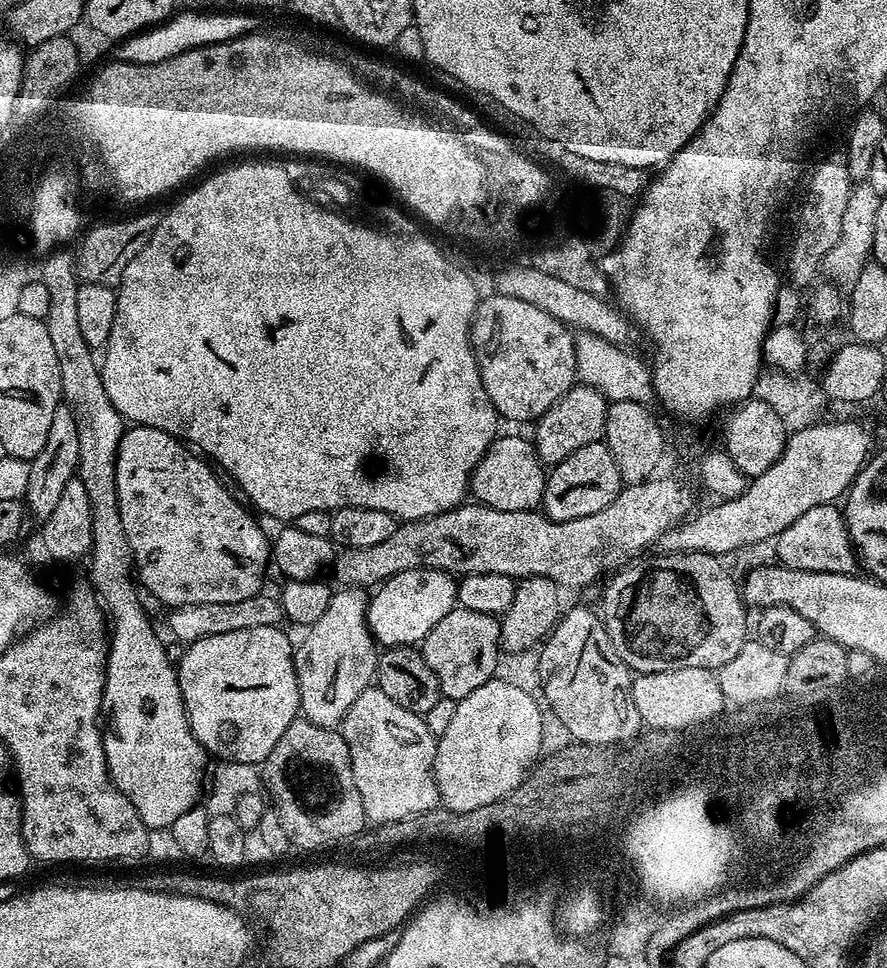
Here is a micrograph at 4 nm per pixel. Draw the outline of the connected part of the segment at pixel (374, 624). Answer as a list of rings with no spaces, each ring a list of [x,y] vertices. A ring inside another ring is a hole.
[[[441,568],[406,570],[384,581],[371,593],[368,601],[368,629],[376,637],[377,645],[385,649],[419,645],[426,638],[426,634],[430,634],[430,630],[434,630],[434,626],[438,626],[438,622],[442,622],[442,618],[446,618],[446,614],[450,614],[450,610],[457,607],[456,585],[453,573],[444,572]]]

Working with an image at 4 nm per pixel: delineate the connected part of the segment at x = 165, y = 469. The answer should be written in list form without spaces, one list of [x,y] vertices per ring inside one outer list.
[[[129,427],[118,446],[118,454],[116,455],[116,493],[118,494],[118,510],[122,520],[122,530],[128,539],[134,568],[138,573],[138,580],[143,591],[145,588],[154,599],[161,600],[162,603],[168,604],[167,606],[201,604],[202,602],[242,602],[242,598],[261,595],[263,588],[260,587],[264,584],[264,571],[270,568],[270,537],[268,533],[261,528],[259,519],[251,511],[248,511],[249,513],[244,512],[245,505],[236,501],[229,489],[224,489],[223,482],[212,473],[211,467],[213,468],[213,465],[207,459],[197,455],[187,443],[181,442],[176,437],[157,428]]]

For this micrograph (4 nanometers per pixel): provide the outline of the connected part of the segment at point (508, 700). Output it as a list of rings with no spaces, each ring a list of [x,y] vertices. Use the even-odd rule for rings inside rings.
[[[495,678],[487,680],[473,694],[456,701],[450,726],[436,741],[433,774],[436,775],[438,800],[450,811],[475,810],[486,803],[510,794],[523,782],[528,771],[536,764],[540,753],[543,711],[536,705],[537,697]]]

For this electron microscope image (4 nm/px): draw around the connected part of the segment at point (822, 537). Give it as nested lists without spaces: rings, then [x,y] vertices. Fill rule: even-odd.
[[[823,504],[814,506],[814,510],[806,510],[802,518],[790,522],[790,526],[776,536],[774,547],[780,559],[777,561],[785,568],[847,576],[853,575],[858,568],[858,557],[848,533],[848,524],[844,521],[843,511],[836,504]]]

